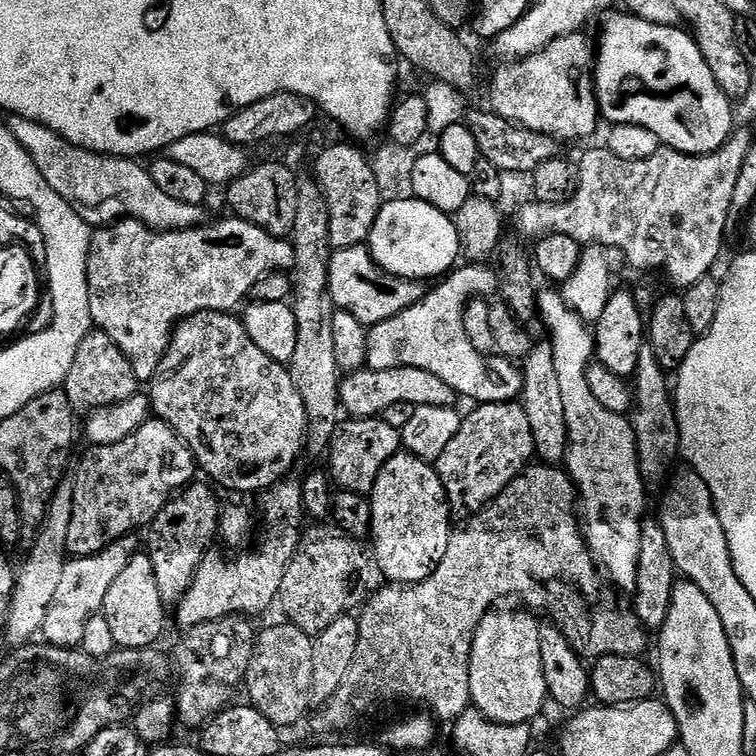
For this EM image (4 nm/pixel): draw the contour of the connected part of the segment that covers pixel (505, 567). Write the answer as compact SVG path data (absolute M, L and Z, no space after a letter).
M533 466L525 467L524 471L519 476L514 478L514 482L510 482L506 486L506 490L502 490L502 494L498 494L492 499L491 504L485 508L481 508L479 512L471 517L472 520L465 528L460 528L451 533L448 537L448 545L444 547L444 553L440 556L440 561L436 564L436 569L426 579L417 584L402 584L399 586L384 586L381 592L373 591L369 595L366 603L363 605L362 611L359 613L360 621L360 637L358 638L358 646L354 654L354 662L350 666L350 670L346 674L346 678L342 678L342 686L338 690L334 690L334 694L325 704L319 705L315 709L316 717L312 720L312 728L318 735L324 736L320 738L332 738L335 732L348 732L356 723L359 722L360 716L367 714L371 708L376 708L379 704L413 704L413 709L423 710L425 713L431 714L437 721L448 720L455 722L461 715L469 711L472 704L472 695L470 694L470 658L472 657L472 639L478 630L478 626L482 622L482 618L493 607L495 600L500 599L510 593L514 594L529 611L539 614L544 612L551 620L549 620L557 628L557 631L568 640L575 650L582 652L588 645L594 650L595 655L601 656L637 656L643 653L643 648L646 644L646 634L639 620L624 612L620 612L616 608L606 607L604 612L596 613L592 622L586 617L586 604L581 594L572 588L566 582L574 582L579 584L584 592L592 592L596 588L596 572L598 568L592 558L591 552L587 549L587 544L583 540L583 535L580 533L580 524L575 516L575 513L569 511L569 506L572 507L576 502L575 485L572 480L563 472L555 472L555 467L540 466L544 468L532 468Z

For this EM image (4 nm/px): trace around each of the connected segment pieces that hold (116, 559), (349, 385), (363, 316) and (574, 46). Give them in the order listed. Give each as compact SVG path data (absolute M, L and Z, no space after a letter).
M132 534L123 536L121 540L115 540L100 552L95 552L93 556L77 556L65 563L58 590L55 591L53 601L50 602L42 629L42 636L45 636L43 639L49 645L83 645L86 622L97 615L98 610L103 609L104 599L114 578L118 578L118 574L122 574L129 560L137 555L136 538Z
M391 368L390 370L353 371L345 375L340 382L339 407L348 411L347 415L352 418L380 418L384 411L397 402L413 404L415 408L422 406L453 407L458 400L457 393L452 391L446 382L426 370L417 368Z
M367 247L342 248L333 251L328 264L328 295L337 309L349 312L360 324L371 326L402 314L424 296L425 285L419 280L391 276L376 265Z
M583 31L575 32L569 36L558 38L550 42L538 54L525 60L505 63L504 68L496 72L492 80L492 108L495 115L503 120L515 124L517 128L525 128L548 136L551 140L584 140L596 132L596 120L601 119L599 107L596 102L596 85L594 83L594 44L584 37Z

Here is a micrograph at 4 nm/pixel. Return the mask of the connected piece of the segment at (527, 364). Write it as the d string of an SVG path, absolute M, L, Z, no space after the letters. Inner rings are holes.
M538 339L531 345L528 355L522 360L522 375L524 378L524 416L528 419L527 431L534 445L535 455L541 456L541 461L563 461L568 446L568 427L564 421L562 410L562 385L558 378L558 370L554 366L554 352L547 339ZM532 431L532 436L531 432Z

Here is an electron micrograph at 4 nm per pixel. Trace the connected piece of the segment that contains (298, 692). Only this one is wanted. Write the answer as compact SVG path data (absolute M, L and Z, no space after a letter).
M279 622L273 628L268 628L260 637L255 637L252 650L252 660L248 663L248 696L251 707L262 713L271 724L281 730L287 730L291 724L300 720L300 715L310 708L310 693L314 678L314 640L305 632L300 632L287 622Z

